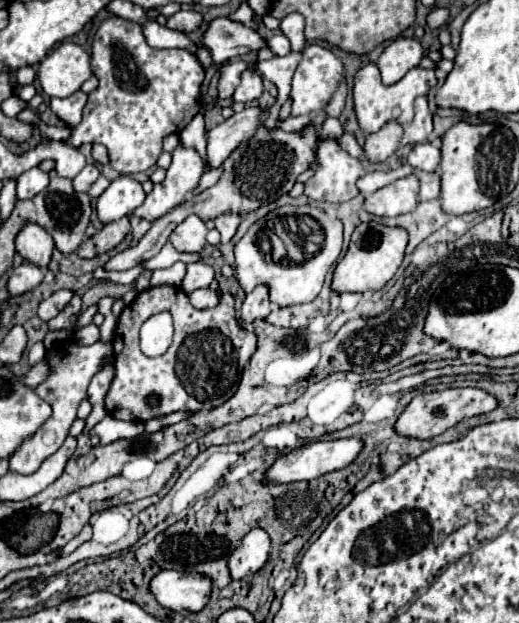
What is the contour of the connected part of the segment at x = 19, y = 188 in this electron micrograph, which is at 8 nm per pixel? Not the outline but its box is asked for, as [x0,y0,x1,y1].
[16,167,48,199]

